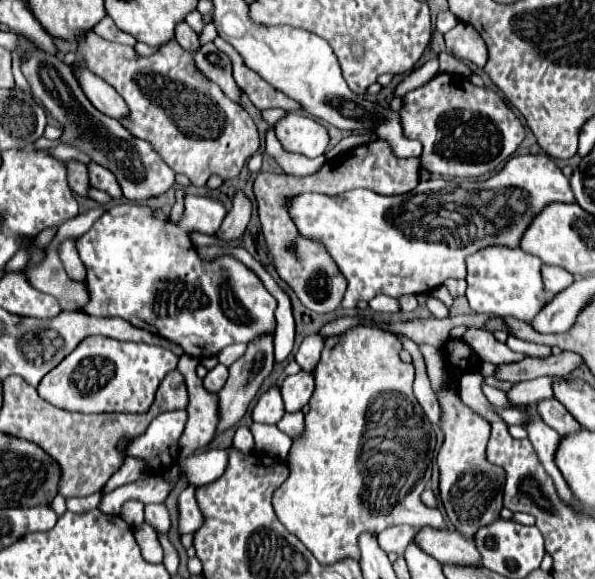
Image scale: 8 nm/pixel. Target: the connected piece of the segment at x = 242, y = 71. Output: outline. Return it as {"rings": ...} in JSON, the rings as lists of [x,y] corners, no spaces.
{"rings":[[[216,36],[214,44],[224,54],[228,54],[230,60],[234,62],[234,78],[256,108],[260,108],[260,110],[264,110],[264,108],[284,108],[288,112],[298,112],[300,110],[300,114],[304,114],[304,108],[300,108],[300,104],[296,104],[292,98],[286,98],[280,90],[272,88],[272,84],[268,84],[264,78],[256,76],[256,72],[252,72],[244,64],[244,60],[240,60],[240,54],[236,54],[234,48],[226,40]]]}

